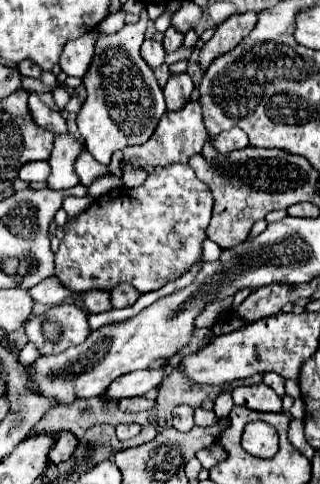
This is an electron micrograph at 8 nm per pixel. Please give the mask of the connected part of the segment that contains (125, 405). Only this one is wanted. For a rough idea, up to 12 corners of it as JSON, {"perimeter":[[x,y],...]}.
{"perimeter":[[147,397],[119,399],[119,409],[125,413],[149,411],[155,401]]}

